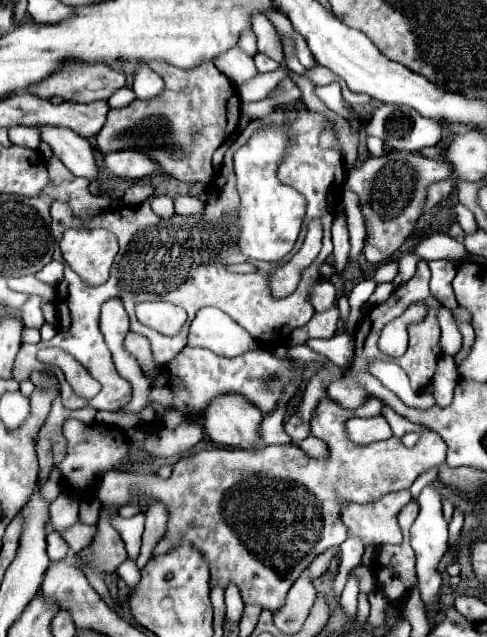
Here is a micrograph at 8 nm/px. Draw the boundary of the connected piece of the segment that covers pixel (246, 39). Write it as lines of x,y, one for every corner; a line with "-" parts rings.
247,28
245,32
241,32
241,40
237,44
241,50
245,50
249,56
257,54
257,36
253,34
251,28

